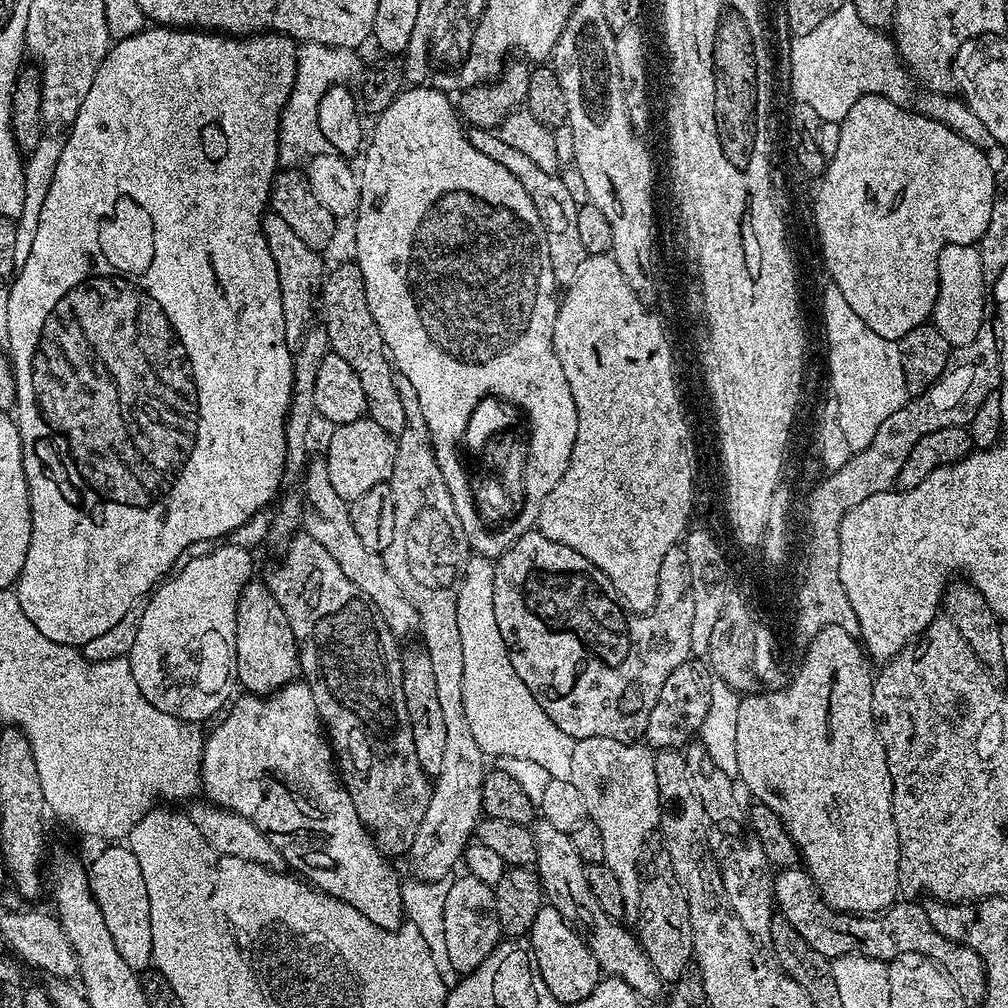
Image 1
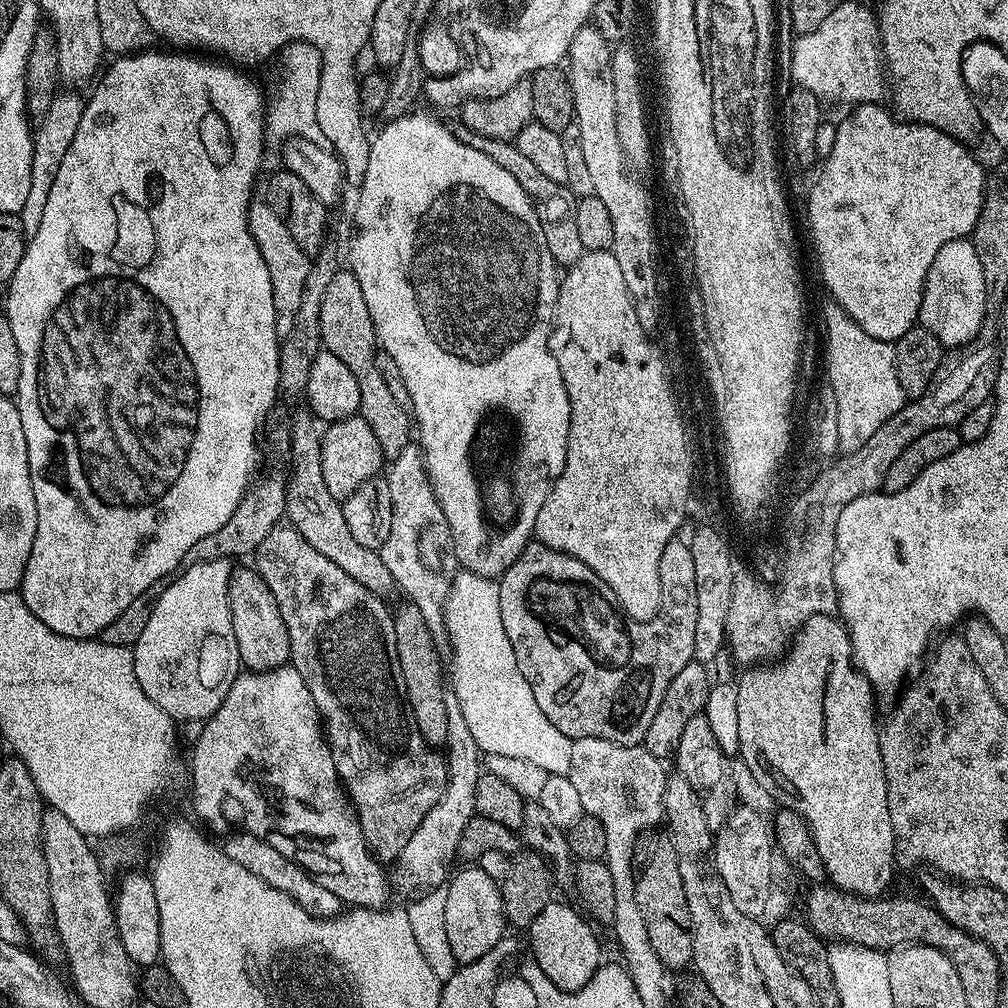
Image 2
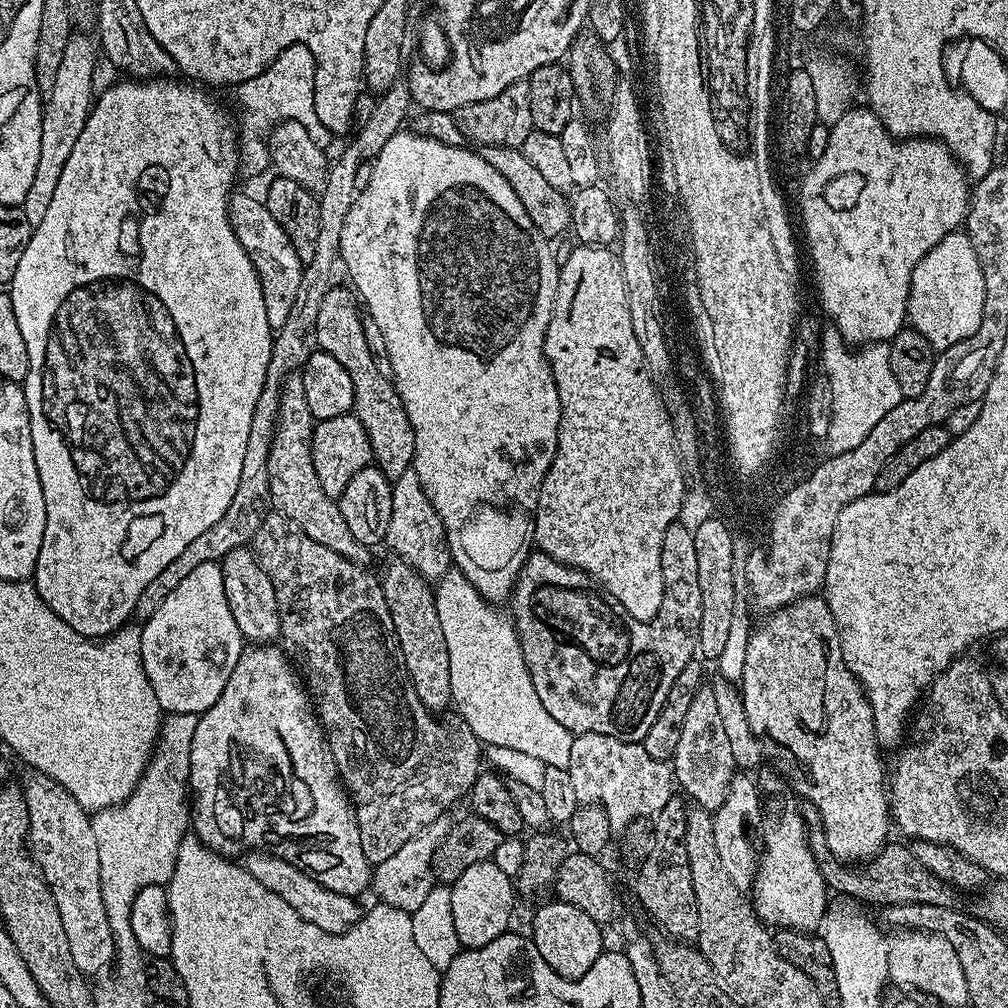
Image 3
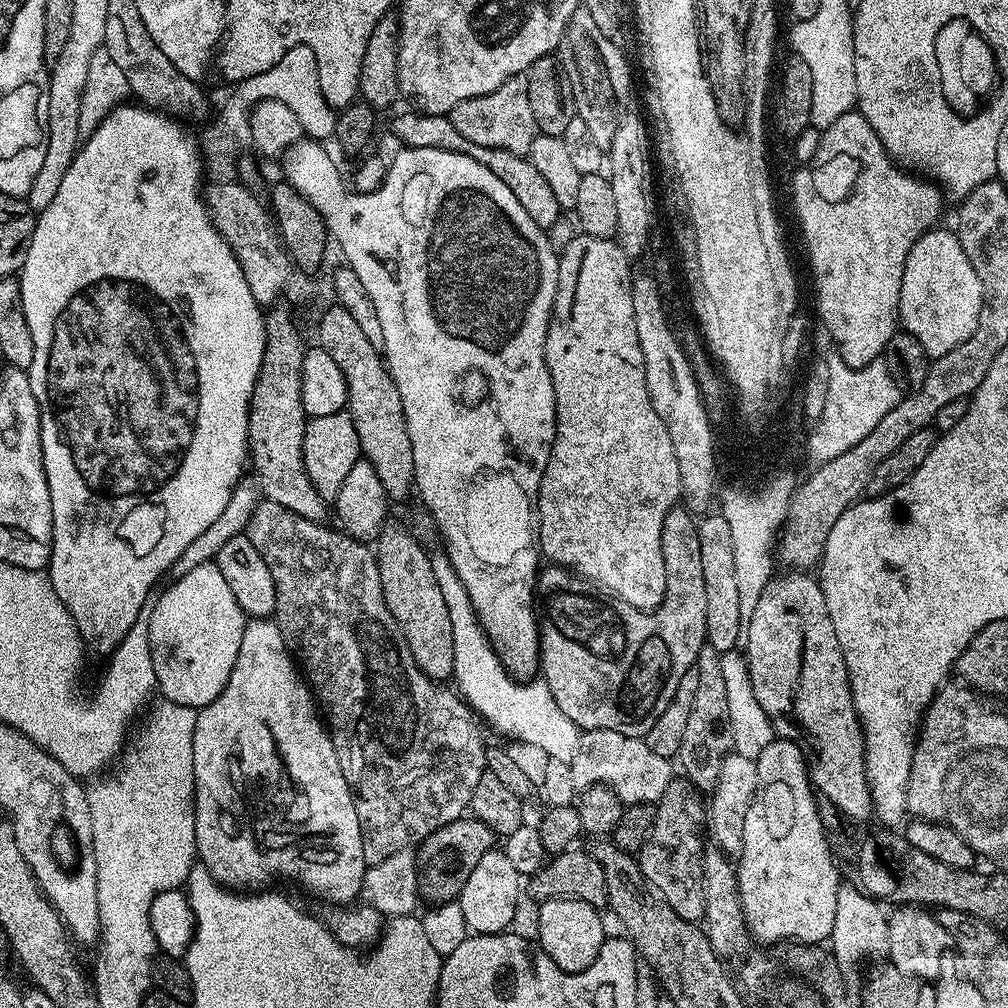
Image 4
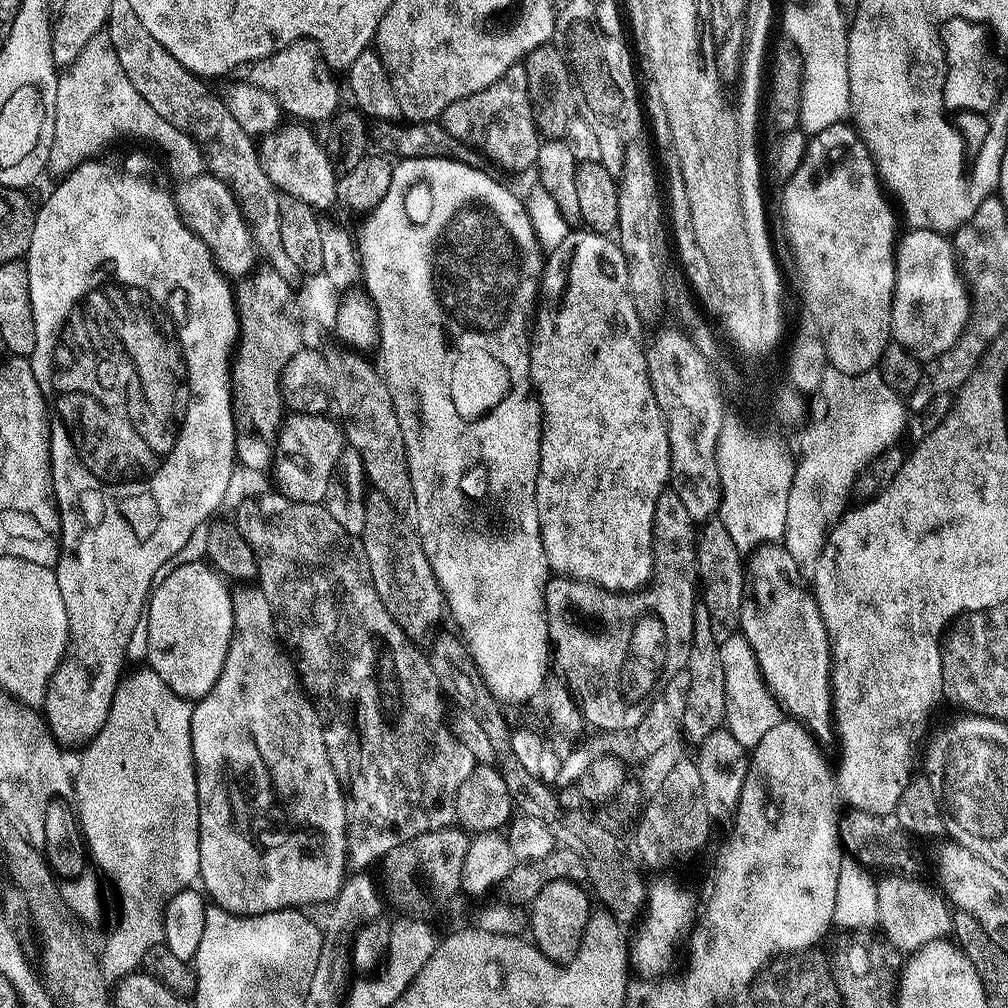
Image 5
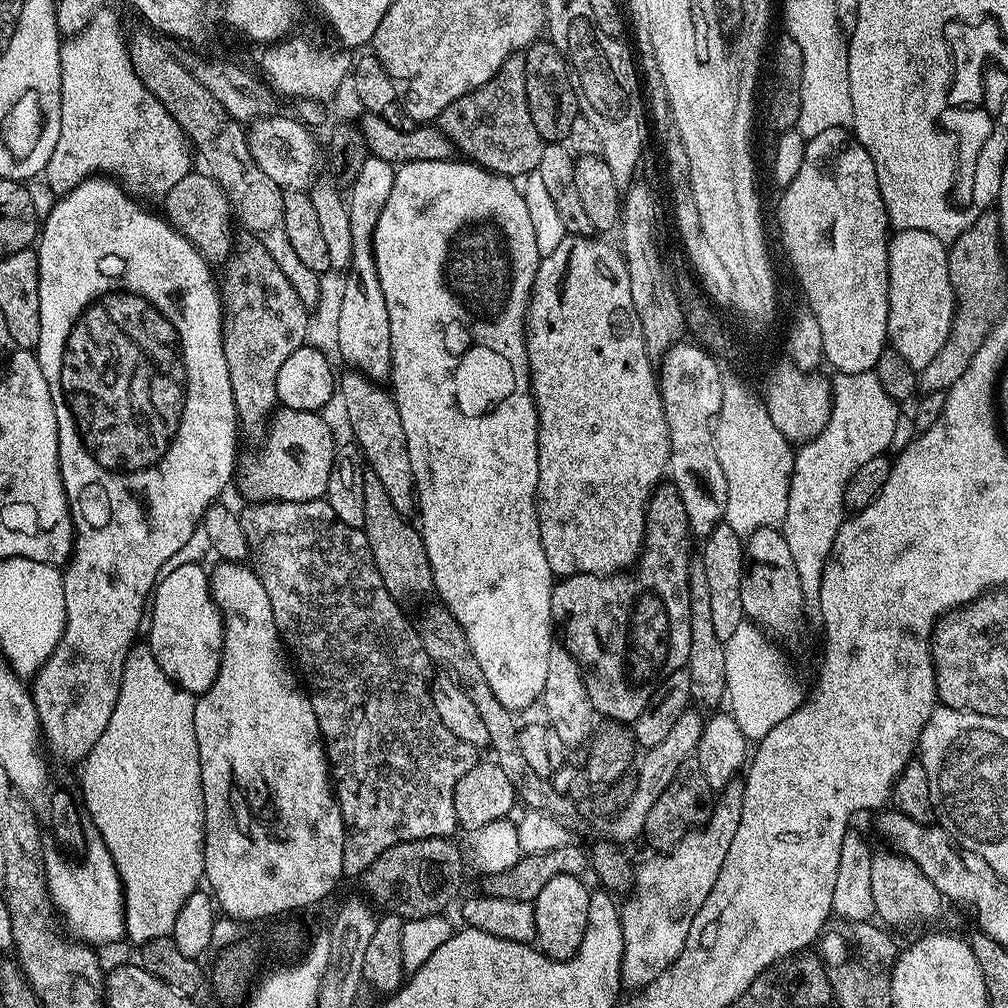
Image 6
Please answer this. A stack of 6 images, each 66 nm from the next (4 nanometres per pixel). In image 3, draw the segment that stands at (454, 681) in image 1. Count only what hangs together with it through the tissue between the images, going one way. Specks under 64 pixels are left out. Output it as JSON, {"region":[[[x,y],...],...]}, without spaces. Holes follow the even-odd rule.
{"region":[[[411,470],[392,481],[392,509],[386,544],[396,551],[395,555],[399,559],[429,582],[438,581],[452,564],[448,535],[442,526],[442,518],[438,510],[434,510],[430,498],[426,498],[426,490],[422,490],[418,474]],[[440,817],[423,827],[419,834],[410,839],[385,862],[375,865],[372,879],[370,881],[371,891],[376,892],[376,897],[381,903],[394,906],[403,912],[411,914],[429,897],[436,884],[436,874],[434,871],[434,861],[440,844],[448,835],[450,827],[449,821],[445,817]]]}

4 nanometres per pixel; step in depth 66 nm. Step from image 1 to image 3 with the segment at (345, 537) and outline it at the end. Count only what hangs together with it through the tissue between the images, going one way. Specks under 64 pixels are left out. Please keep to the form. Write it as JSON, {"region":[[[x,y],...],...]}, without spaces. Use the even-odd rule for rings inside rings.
{"region":[[[303,375],[287,376],[283,386],[278,389],[278,399],[280,405],[276,415],[276,430],[272,434],[272,445],[268,455],[271,503],[275,511],[290,518],[290,522],[298,522],[298,526],[302,526],[306,535],[314,538],[314,542],[322,542],[322,546],[330,546],[334,554],[342,554],[342,558],[367,565],[369,545],[358,542],[358,538],[350,534],[346,518],[342,518],[339,503],[328,496],[326,490],[322,490],[322,482],[318,482],[318,474],[314,471],[314,421],[310,414],[310,406],[306,406]]]}

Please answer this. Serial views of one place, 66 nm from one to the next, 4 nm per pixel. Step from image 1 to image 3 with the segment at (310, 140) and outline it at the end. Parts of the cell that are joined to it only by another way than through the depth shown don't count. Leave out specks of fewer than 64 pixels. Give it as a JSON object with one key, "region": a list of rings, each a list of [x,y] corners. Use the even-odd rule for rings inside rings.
{"region":[[[295,44],[274,58],[274,62],[258,78],[235,85],[236,104],[240,107],[238,116],[238,151],[240,153],[239,175],[256,176],[259,172],[269,171],[270,164],[262,158],[262,149],[266,144],[266,133],[281,120],[302,122],[310,138],[320,145],[327,145],[330,133],[322,122],[318,122],[316,109],[316,63],[314,54],[304,44]]]}

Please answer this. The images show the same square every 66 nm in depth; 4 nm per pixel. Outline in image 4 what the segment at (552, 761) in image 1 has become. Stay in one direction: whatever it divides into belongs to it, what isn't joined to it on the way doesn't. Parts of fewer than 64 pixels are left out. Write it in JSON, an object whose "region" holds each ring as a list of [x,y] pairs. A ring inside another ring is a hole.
{"region":[[[437,548],[429,553],[429,560],[450,616],[450,630],[454,638],[452,676],[464,703],[485,725],[488,723],[490,727],[497,728],[502,735],[508,736],[509,741],[530,742],[531,745],[542,746],[549,752],[563,750],[561,753],[565,757],[575,757],[576,750],[580,747],[581,729],[570,722],[570,718],[566,718],[562,710],[558,710],[551,688],[544,682],[521,682],[504,669],[500,655],[492,649],[492,643],[476,616],[462,580],[449,562],[448,553]]]}

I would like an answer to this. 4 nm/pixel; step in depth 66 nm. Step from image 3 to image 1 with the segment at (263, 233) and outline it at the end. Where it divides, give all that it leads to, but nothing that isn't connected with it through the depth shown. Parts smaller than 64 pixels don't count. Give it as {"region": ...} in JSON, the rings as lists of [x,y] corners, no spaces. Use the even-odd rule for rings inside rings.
{"region":[[[265,211],[262,223],[266,246],[274,258],[274,266],[278,266],[286,342],[289,346],[296,346],[299,345],[300,339],[307,334],[313,323],[312,312],[314,316],[318,308],[318,297],[326,275],[326,267],[324,268],[323,262],[320,261],[323,260],[321,253],[310,250],[310,246],[306,246],[306,242],[299,240],[294,234],[294,230],[290,230],[290,226],[286,226],[286,222],[282,218],[278,218],[276,212]]]}

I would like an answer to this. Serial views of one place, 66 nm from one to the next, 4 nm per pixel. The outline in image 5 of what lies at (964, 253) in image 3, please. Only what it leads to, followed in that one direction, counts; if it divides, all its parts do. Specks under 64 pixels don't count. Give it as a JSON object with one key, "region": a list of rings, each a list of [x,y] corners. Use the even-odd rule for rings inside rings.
{"region":[[[913,228],[905,231],[899,237],[896,245],[896,281],[894,282],[894,294],[892,295],[892,334],[891,339],[895,343],[900,344],[906,351],[912,353],[917,360],[921,362],[931,362],[941,356],[943,352],[950,351],[951,348],[958,342],[960,335],[964,333],[968,327],[970,319],[970,289],[964,282],[963,276],[960,275],[960,265],[956,263],[956,250],[953,241],[949,239],[945,233],[935,232],[929,228]]]}

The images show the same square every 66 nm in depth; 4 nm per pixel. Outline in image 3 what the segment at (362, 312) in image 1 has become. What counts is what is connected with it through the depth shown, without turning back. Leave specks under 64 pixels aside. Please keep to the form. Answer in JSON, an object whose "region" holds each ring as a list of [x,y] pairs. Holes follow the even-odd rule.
{"region":[[[329,287],[328,293],[322,298],[322,307],[318,310],[316,342],[319,351],[342,362],[346,374],[350,374],[350,382],[354,382],[354,415],[358,422],[362,422],[366,438],[370,438],[375,467],[380,468],[388,480],[394,481],[411,469],[414,458],[414,430],[410,426],[410,418],[404,409],[402,398],[396,393],[395,383],[383,377],[370,358],[363,334],[364,319],[361,305],[351,287]]]}

